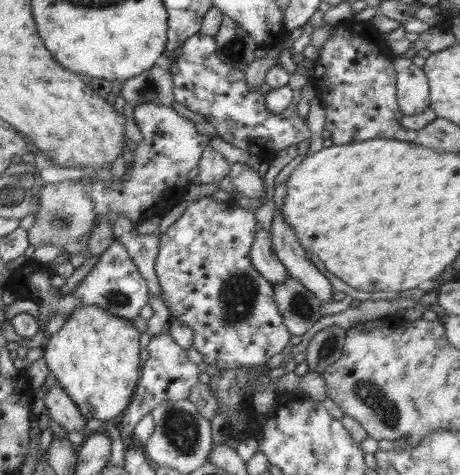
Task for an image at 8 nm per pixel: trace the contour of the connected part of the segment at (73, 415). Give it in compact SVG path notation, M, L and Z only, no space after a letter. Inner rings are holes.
M52 386L45 393L44 402L51 418L68 432L79 432L87 426L85 415L61 386Z

